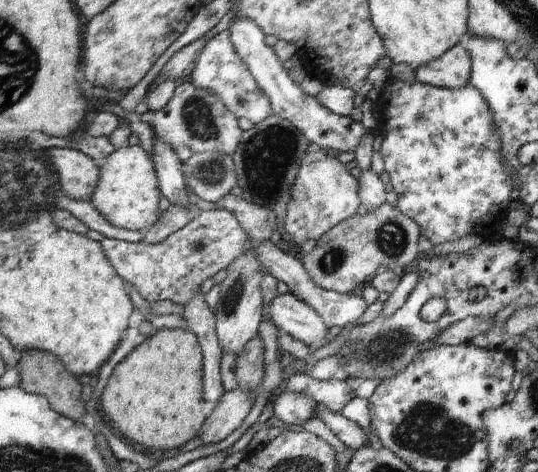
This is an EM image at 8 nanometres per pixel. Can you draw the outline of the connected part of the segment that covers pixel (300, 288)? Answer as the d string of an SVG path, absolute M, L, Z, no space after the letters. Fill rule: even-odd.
M263 241L259 243L257 247L257 257L259 261L265 265L268 273L277 276L281 281L288 284L289 290L293 295L297 295L301 301L309 303L311 307L318 309L321 317L327 321L329 327L335 327L335 325L340 325L345 327L353 321L359 321L361 317L365 316L365 311L369 309L369 301L362 297L361 295L347 295L342 293L337 293L335 290L323 289L320 285L317 285L310 273L306 271L304 261L301 257L293 257L289 255L287 251L283 251L279 245L275 245L273 241Z

